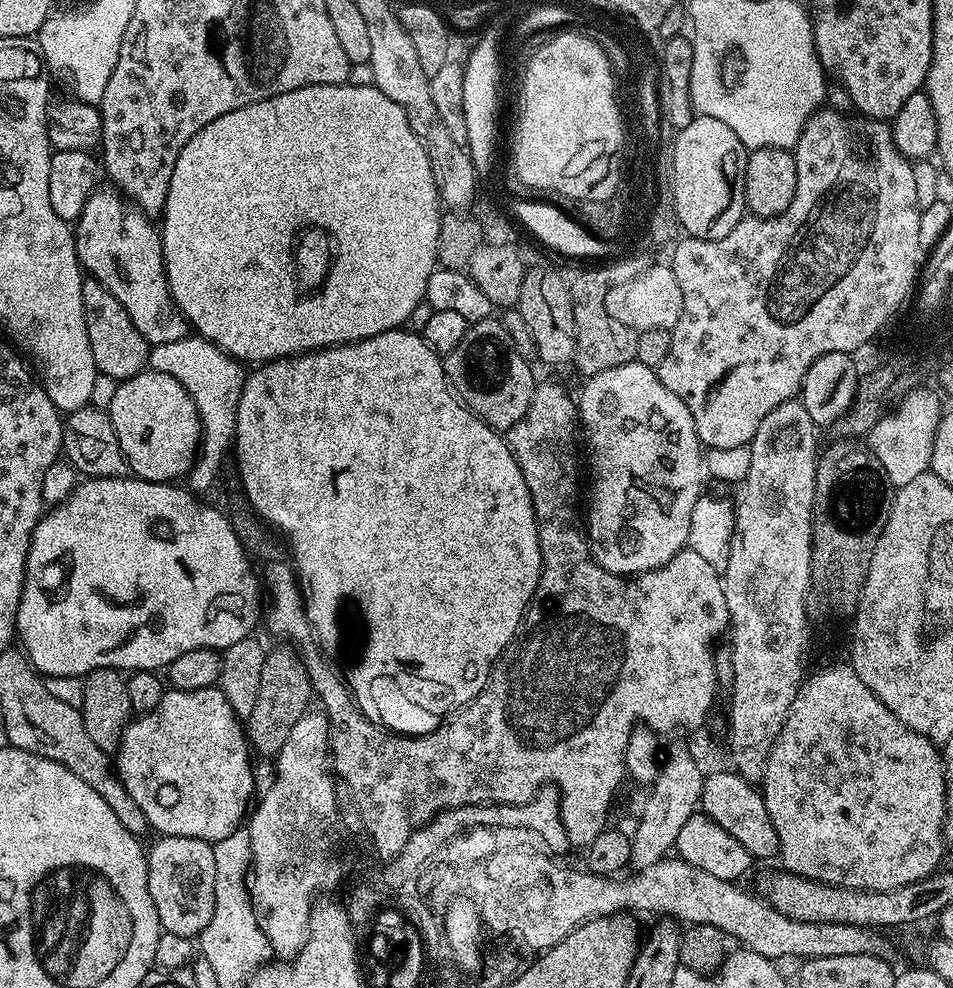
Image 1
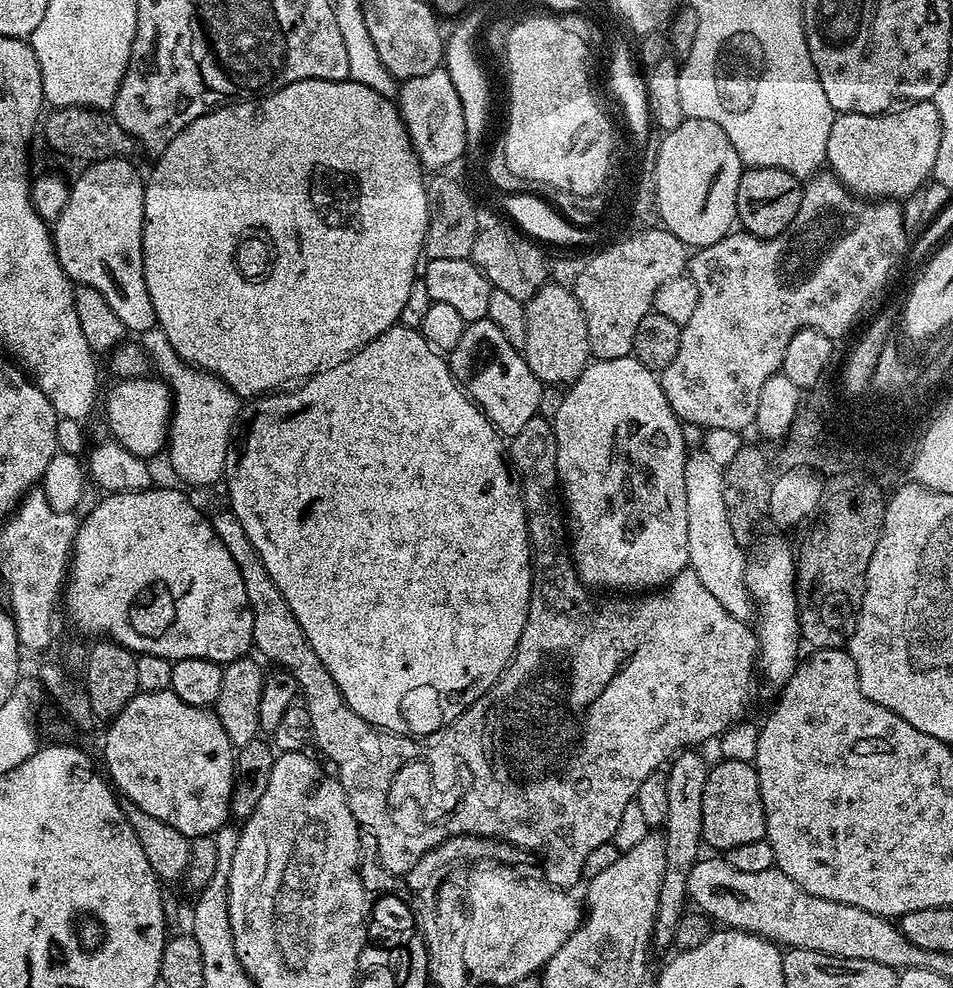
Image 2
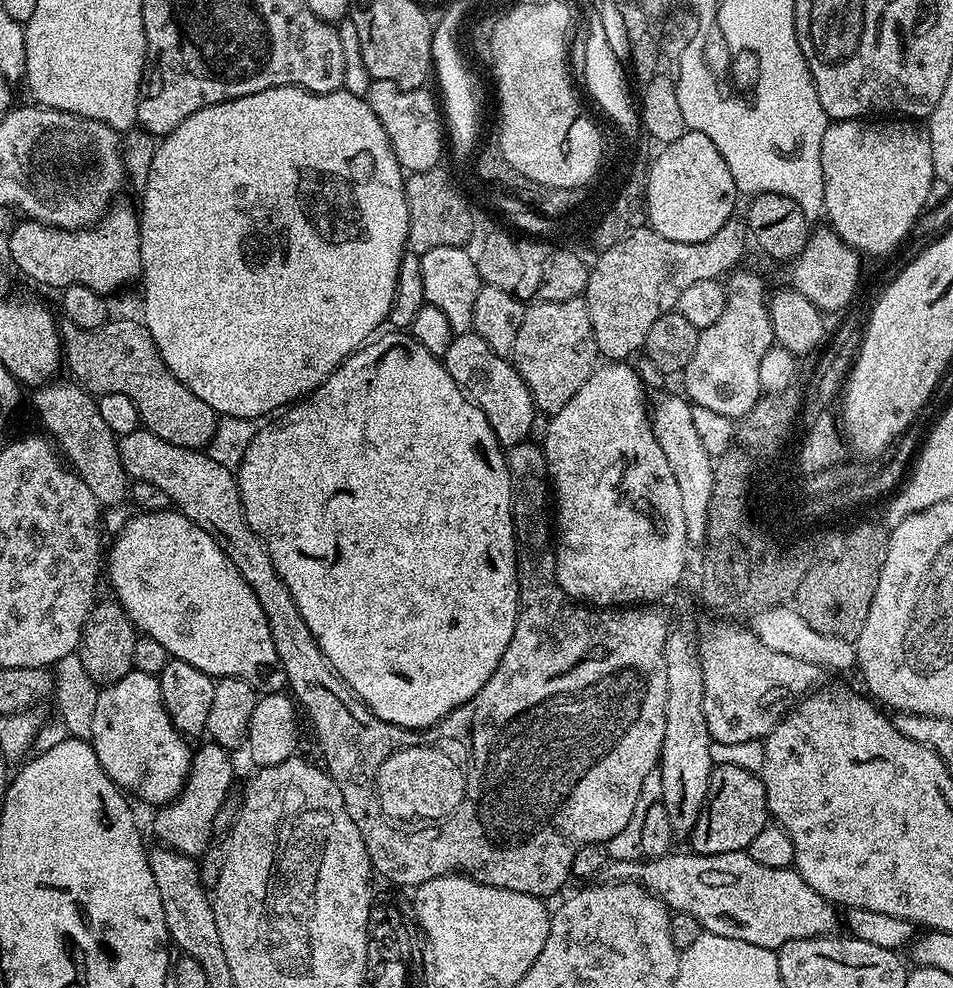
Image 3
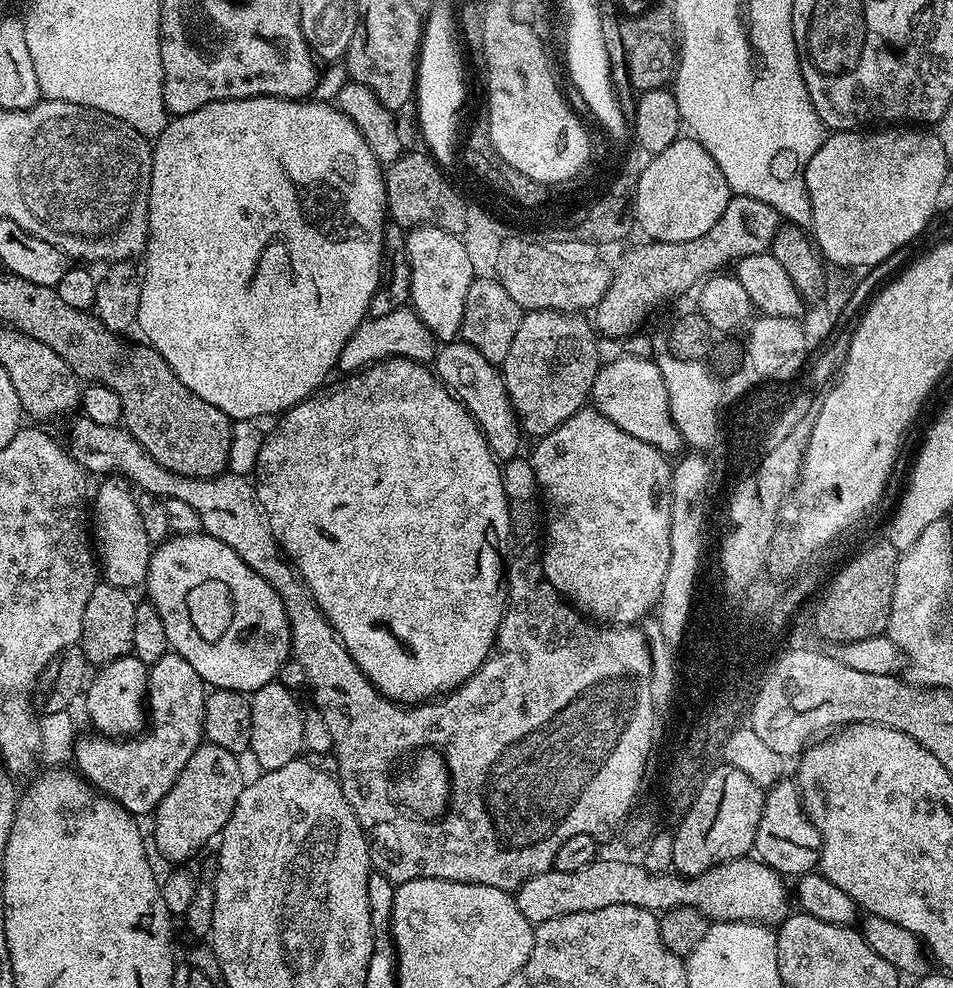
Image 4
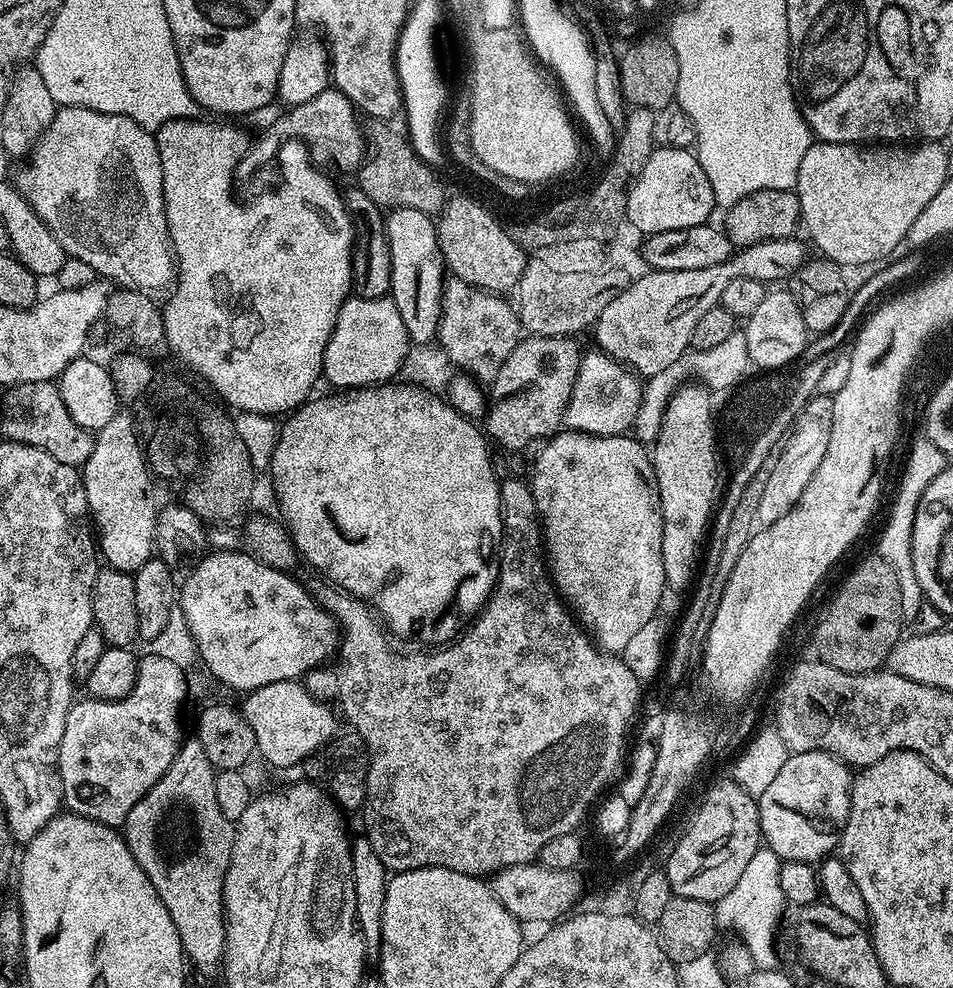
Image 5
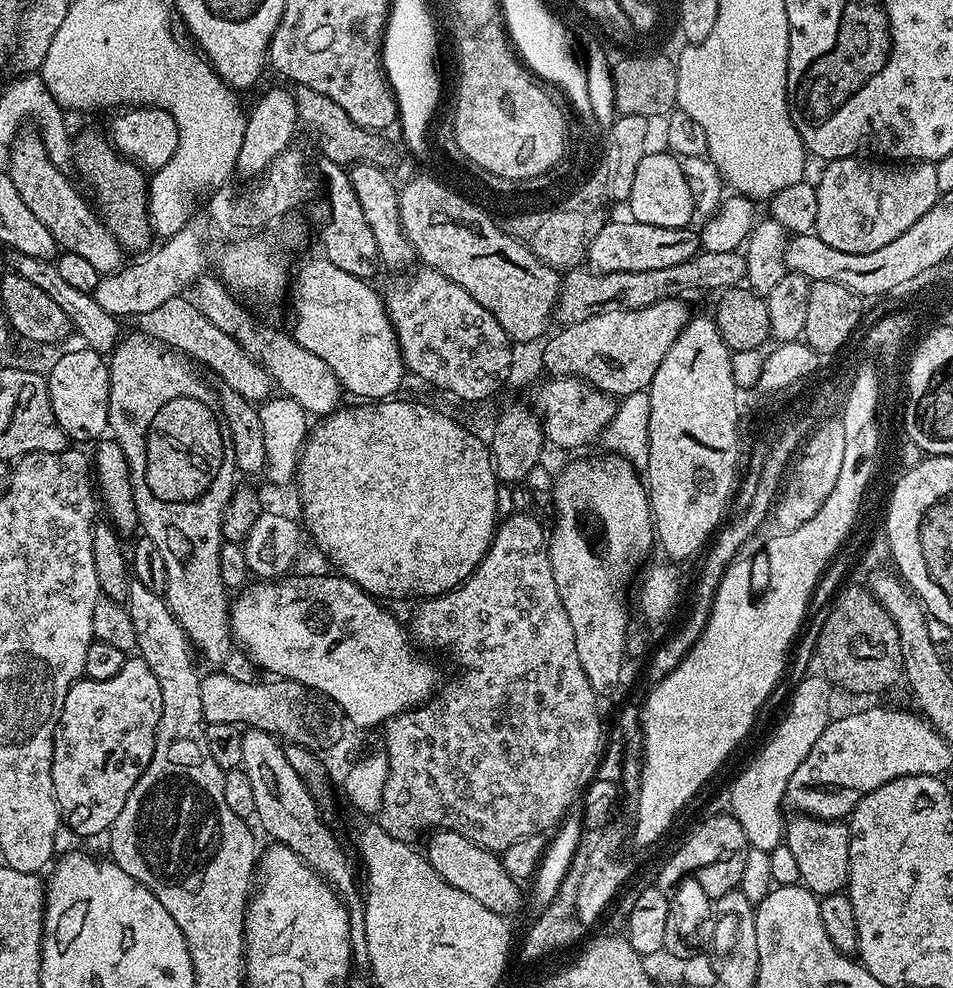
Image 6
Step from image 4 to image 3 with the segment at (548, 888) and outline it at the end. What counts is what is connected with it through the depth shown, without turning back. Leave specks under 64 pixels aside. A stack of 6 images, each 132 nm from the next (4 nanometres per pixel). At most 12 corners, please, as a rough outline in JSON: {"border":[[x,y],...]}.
{"border":[[747,851],[611,861],[704,932],[777,950],[837,931],[792,868]]}

